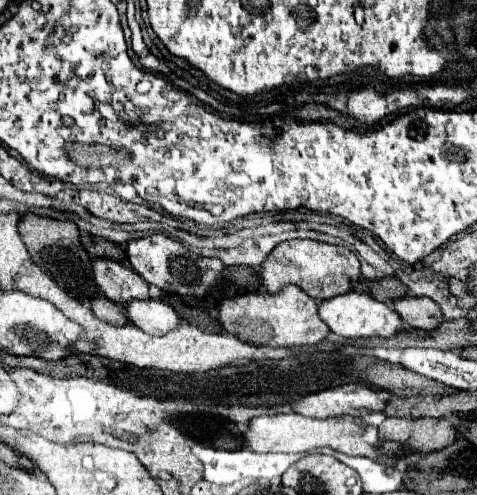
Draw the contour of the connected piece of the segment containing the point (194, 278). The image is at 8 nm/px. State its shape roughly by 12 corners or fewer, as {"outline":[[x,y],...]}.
{"outline":[[153,234],[127,244],[147,284],[203,298],[225,264]]}

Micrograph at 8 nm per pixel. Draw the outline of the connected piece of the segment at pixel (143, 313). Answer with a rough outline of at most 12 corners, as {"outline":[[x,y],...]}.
{"outline":[[131,300],[137,328],[163,336],[181,324],[163,300]]}

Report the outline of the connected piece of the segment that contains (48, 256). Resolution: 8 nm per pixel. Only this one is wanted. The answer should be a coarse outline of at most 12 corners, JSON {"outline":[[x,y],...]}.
{"outline":[[25,214],[33,262],[69,296],[93,300],[93,262],[75,222]]}

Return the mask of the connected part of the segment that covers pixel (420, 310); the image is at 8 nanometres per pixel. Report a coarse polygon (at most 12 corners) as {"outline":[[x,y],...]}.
{"outline":[[401,298],[395,312],[411,326],[433,330],[443,322],[431,298]]}

